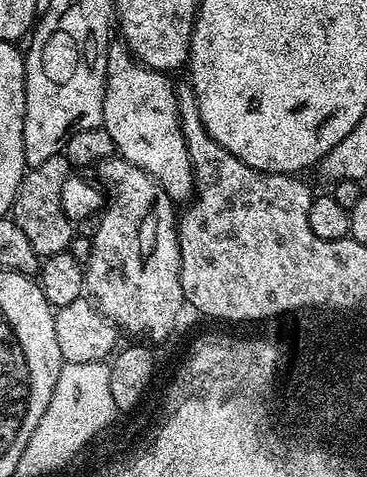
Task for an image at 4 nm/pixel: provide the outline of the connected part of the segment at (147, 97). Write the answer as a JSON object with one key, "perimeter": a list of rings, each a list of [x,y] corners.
{"perimeter":[[[121,39],[111,40],[108,51],[106,52],[106,90],[104,91],[104,115],[102,116],[101,128],[108,131],[108,135],[112,135],[112,143],[116,150],[117,156],[128,159],[128,163],[132,163],[136,167],[140,167],[148,175],[152,175],[152,179],[156,179],[156,183],[163,191],[169,195],[171,201],[175,203],[186,203],[194,196],[194,172],[188,155],[188,147],[184,143],[184,131],[182,130],[182,120],[178,117],[178,95],[176,92],[175,82],[170,82],[171,78],[165,73],[159,73],[157,69],[149,69],[146,65],[141,65],[135,57],[130,54],[125,43]]]}

